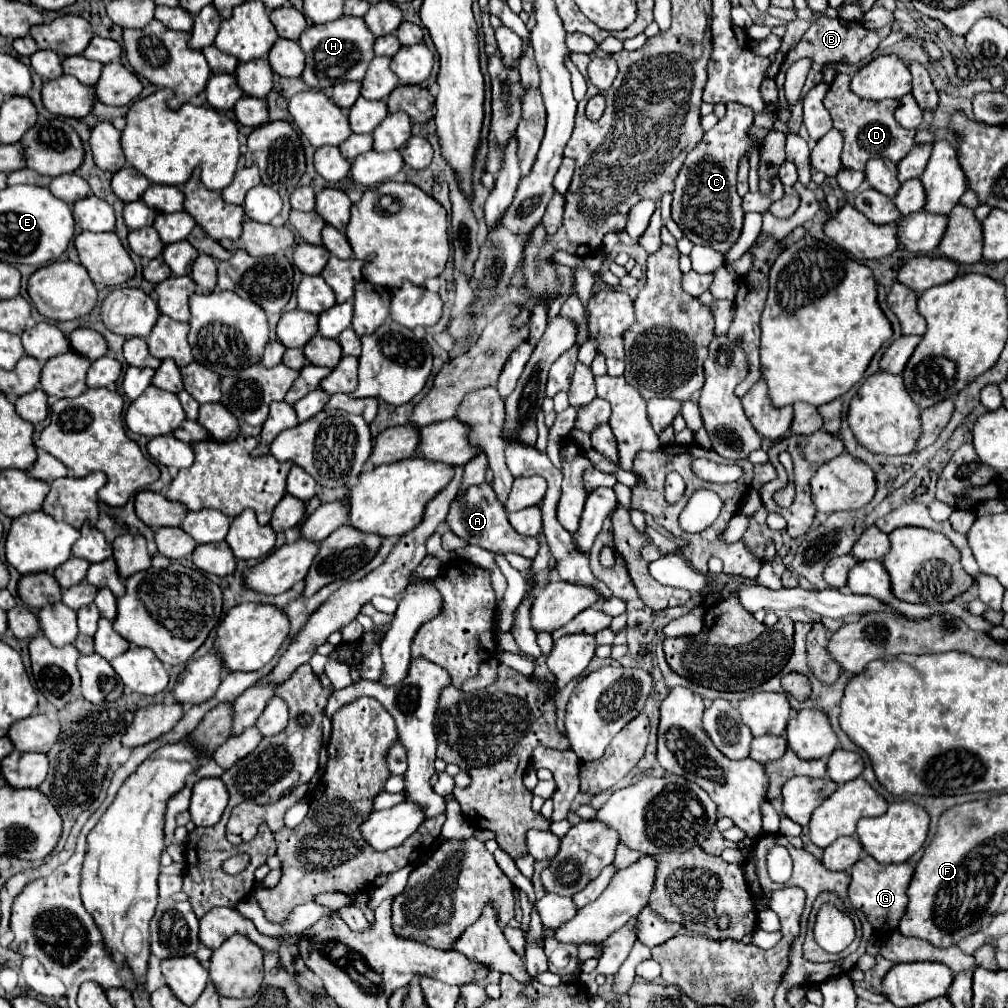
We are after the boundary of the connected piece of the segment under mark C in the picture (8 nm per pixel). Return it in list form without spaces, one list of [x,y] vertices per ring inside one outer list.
[[[729,103],[727,115],[705,133],[699,147],[695,147],[675,179],[673,191],[673,221],[681,227],[685,237],[693,245],[705,245],[721,255],[725,255],[733,243],[739,239],[743,229],[743,207],[741,197],[737,195],[737,165],[743,155],[749,157],[749,187],[753,187],[753,175],[759,161],[759,151],[755,139],[749,137],[753,125],[753,109],[741,103]]]

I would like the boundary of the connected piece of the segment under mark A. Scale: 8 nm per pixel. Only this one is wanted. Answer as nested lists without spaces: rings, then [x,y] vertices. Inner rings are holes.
[[[481,483],[481,487],[471,487],[465,493],[465,499],[461,499],[461,503],[457,503],[457,501],[451,503],[451,511],[447,515],[447,525],[453,533],[463,537],[467,543],[483,547],[487,551],[513,551],[513,553],[519,553],[529,559],[535,559],[539,553],[539,537],[519,535],[511,527],[511,523],[507,521],[507,513],[501,513],[501,509],[499,509],[499,501],[495,499],[493,487],[487,483]]]

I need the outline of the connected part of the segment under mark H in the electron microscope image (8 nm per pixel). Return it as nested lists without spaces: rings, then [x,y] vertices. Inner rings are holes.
[[[343,15],[335,21],[309,27],[299,37],[299,45],[307,57],[305,71],[301,75],[303,83],[307,83],[313,89],[327,89],[333,87],[335,81],[361,81],[371,59],[375,57],[373,43],[375,37],[371,35],[363,19],[349,19]]]

